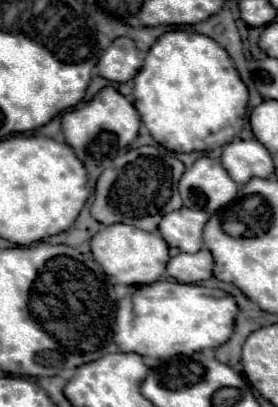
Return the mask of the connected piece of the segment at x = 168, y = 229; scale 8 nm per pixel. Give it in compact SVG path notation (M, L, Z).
M182 207L164 215L158 231L170 247L178 247L184 253L196 253L202 247L202 229L206 221L208 215L204 211Z

